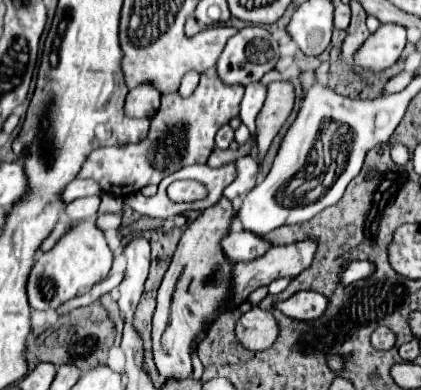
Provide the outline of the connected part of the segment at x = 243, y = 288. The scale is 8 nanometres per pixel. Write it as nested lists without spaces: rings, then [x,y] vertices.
[[[306,238],[286,246],[270,246],[270,250],[264,256],[250,262],[238,262],[234,266],[234,304],[240,304],[252,290],[256,290],[258,286],[270,284],[276,278],[282,278],[282,276],[296,278],[302,270],[306,270],[312,264],[316,254],[316,244],[318,244],[316,238]]]

